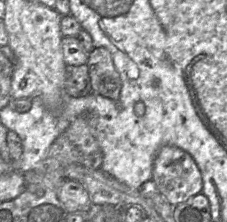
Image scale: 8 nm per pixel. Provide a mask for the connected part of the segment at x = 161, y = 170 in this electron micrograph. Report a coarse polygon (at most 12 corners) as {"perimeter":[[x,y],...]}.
{"perimeter":[[159,149],[151,180],[173,206],[201,193],[194,159]]}

